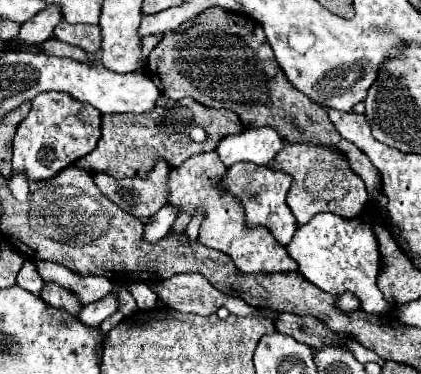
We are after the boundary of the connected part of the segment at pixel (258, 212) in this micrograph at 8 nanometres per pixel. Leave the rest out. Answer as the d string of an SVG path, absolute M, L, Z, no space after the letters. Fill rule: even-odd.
M235 163L235 167L231 167L227 173L225 187L241 199L245 207L247 225L265 225L283 245L291 241L297 231L295 217L291 215L291 209L285 201L287 191L291 187L291 175L285 175L285 171L275 171L271 167L259 167L255 163Z

